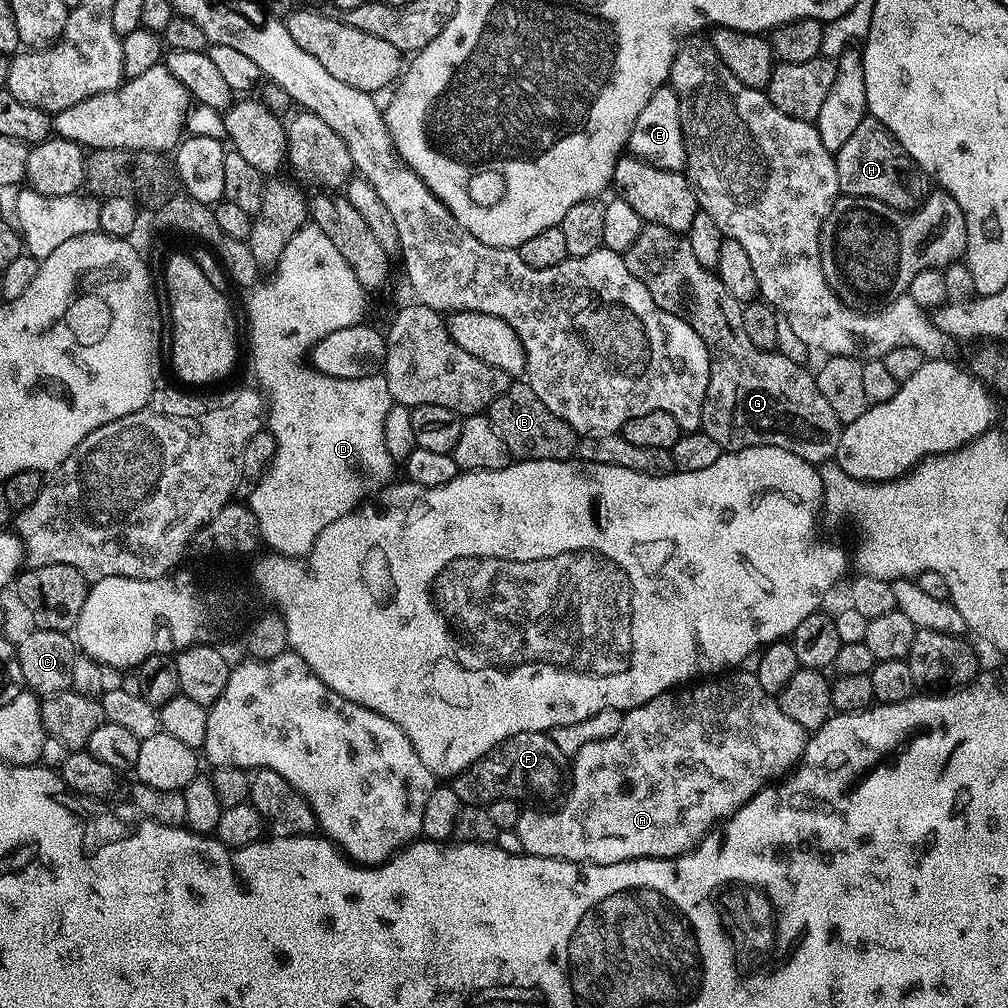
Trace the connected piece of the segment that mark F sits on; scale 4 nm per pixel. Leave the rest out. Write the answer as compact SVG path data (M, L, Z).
M523 732L514 734L509 740L504 741L493 752L487 752L478 762L470 765L465 772L460 772L451 781L450 786L454 794L458 794L461 805L478 804L487 806L502 798L519 801L522 796L528 795L532 800L552 800L560 792L560 783L566 780L566 764L558 746L552 741L547 732Z

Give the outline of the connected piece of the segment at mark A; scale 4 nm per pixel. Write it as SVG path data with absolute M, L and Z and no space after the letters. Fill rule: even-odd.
M744 670L658 694L642 706L629 708L622 726L612 736L582 747L574 757L576 765L570 768L572 793L564 804L564 813L547 816L544 812L521 811L515 832L524 852L575 864L672 860L698 847L709 832L754 794L787 777L803 761L809 733L794 718L782 714L777 697L766 694L751 671L740 671Z

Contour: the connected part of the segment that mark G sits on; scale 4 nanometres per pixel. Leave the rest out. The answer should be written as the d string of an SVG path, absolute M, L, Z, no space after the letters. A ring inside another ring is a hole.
M645 223L640 229L638 238L634 238L634 242L629 246L627 252L623 253L623 258L630 274L634 274L634 278L638 278L638 282L642 282L642 286L646 286L646 290L650 290L650 298L654 298L657 306L678 318L682 318L692 327L694 334L698 334L698 338L702 338L702 342L706 342L706 350L710 358L710 382L706 386L706 398L702 402L700 426L703 432L710 434L710 438L714 438L714 442L720 444L721 449L735 450L738 448L753 448L754 446L778 446L782 450L790 450L790 454L798 454L798 458L806 458L806 462L817 466L831 461L835 457L832 455L840 448L842 425L838 414L834 414L834 410L830 410L826 398L822 398L822 390L818 390L815 375L811 371L807 372L807 367L804 364L786 358L779 350L763 352L758 346L754 346L754 342L750 342L750 337L746 334L746 326L742 326L744 310L741 301L736 300L734 294L730 294L730 290L726 290L726 286L722 286L719 276L713 269L702 266L702 262L698 262L694 250L690 250L687 235L670 230L661 224Z

